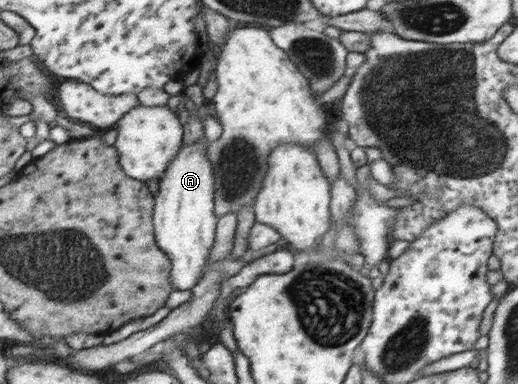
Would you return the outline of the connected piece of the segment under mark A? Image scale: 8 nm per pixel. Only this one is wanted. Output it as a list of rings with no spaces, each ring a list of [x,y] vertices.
[[[184,141],[184,147],[158,181],[153,222],[157,244],[174,262],[171,280],[178,291],[193,291],[201,283],[204,265],[210,263],[208,255],[216,241],[218,215],[215,209],[217,178],[214,164],[209,156],[211,144]]]

